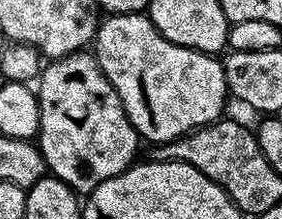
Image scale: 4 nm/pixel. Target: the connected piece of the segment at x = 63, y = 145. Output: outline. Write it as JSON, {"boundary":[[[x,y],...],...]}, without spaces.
{"boundary":[[[80,52],[48,61],[37,79],[37,97],[37,145],[43,153],[43,162],[54,177],[60,178],[72,190],[86,196],[97,188],[97,184],[125,172],[136,161],[135,153],[139,150],[141,139],[121,104],[121,96],[117,96],[113,84],[109,84],[94,53]]]}

